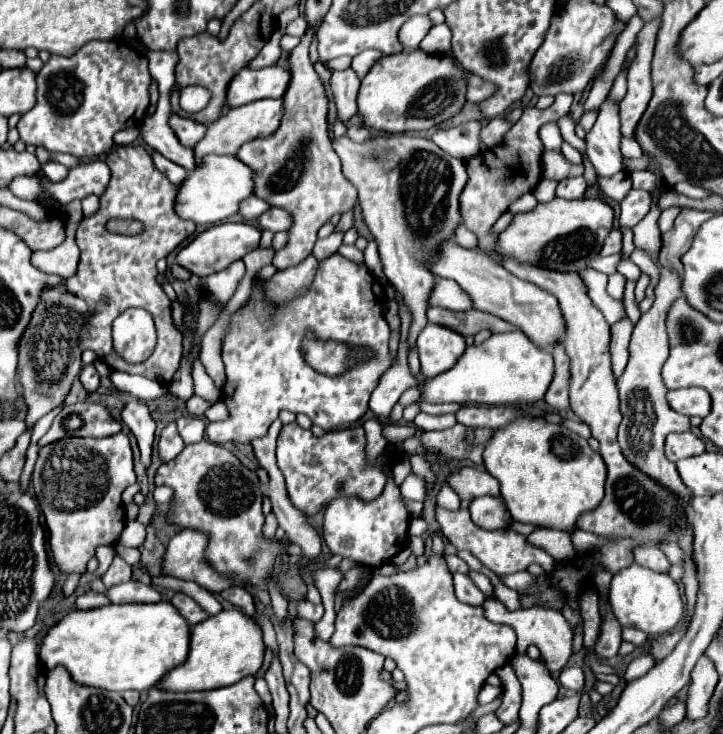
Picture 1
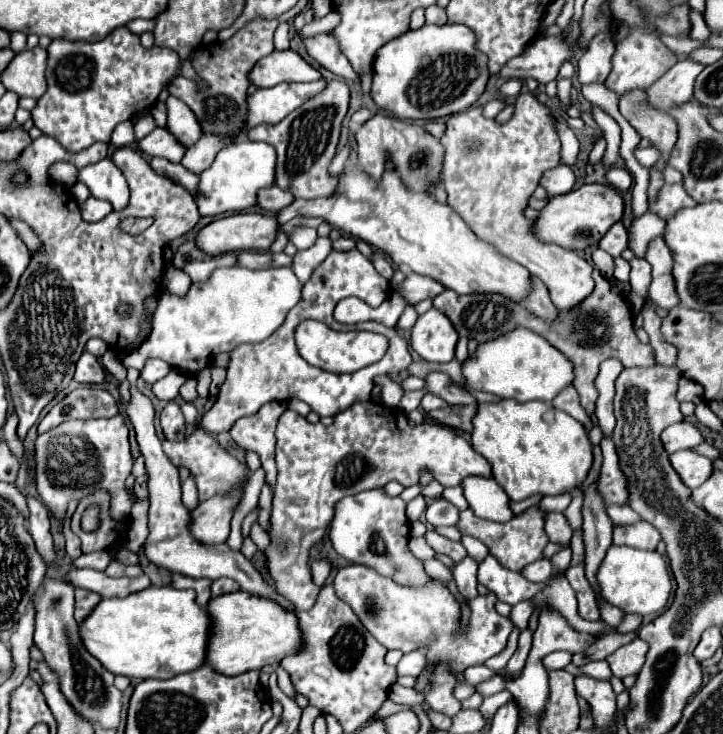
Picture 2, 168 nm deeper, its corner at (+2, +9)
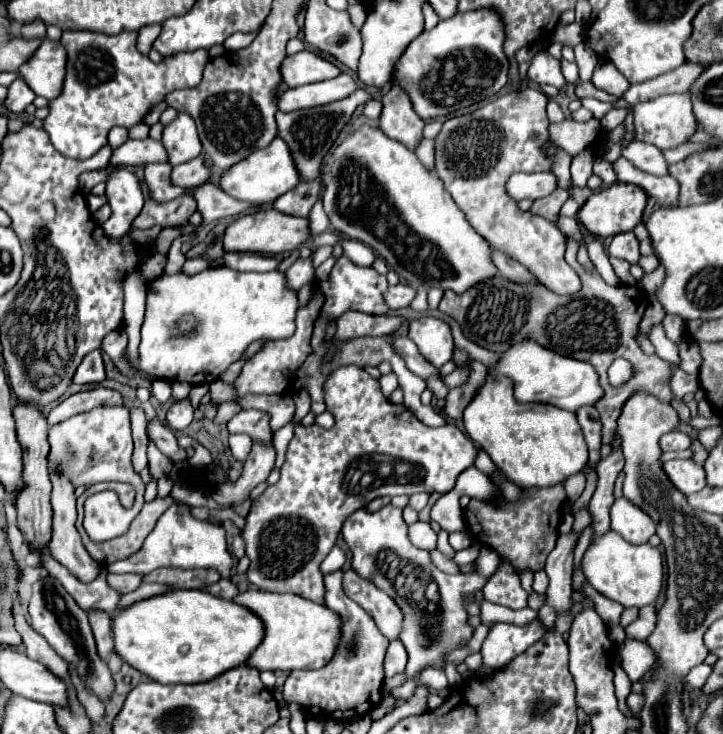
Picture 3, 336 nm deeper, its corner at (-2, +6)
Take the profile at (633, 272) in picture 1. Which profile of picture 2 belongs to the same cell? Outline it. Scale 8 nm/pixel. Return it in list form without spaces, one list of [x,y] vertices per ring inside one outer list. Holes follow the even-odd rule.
[[[633,259],[631,261],[631,293],[629,293],[629,303],[633,313],[637,315],[643,307],[643,297],[647,295],[647,287],[651,283],[651,265],[647,259]]]

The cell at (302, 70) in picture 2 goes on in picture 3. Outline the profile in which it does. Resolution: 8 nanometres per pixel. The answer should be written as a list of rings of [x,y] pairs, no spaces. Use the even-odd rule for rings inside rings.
[[[307,50],[297,52],[293,56],[287,56],[281,64],[283,82],[289,88],[329,80],[329,78],[335,78],[339,74],[341,72],[337,66],[333,66],[331,62],[325,62],[323,58],[319,58],[313,52],[307,52]]]

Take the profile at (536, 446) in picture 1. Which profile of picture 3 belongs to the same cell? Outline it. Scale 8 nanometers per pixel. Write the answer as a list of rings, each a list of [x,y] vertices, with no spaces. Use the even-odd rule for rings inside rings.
[[[509,378],[487,380],[483,384],[483,390],[475,394],[471,404],[463,412],[463,424],[465,424],[469,438],[491,456],[491,460],[503,472],[503,476],[523,490],[549,488],[549,486],[561,484],[569,476],[581,472],[587,464],[587,446],[585,446],[585,438],[577,424],[575,414],[561,410],[557,406],[551,406],[551,404],[519,404],[513,398],[513,388],[511,388]]]

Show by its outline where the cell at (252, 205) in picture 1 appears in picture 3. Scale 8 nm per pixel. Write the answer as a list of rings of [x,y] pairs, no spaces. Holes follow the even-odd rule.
[[[319,178],[311,184],[297,184],[293,190],[279,196],[273,202],[273,208],[283,214],[289,214],[289,216],[305,218],[309,214],[311,206],[315,204],[317,196],[319,196]]]

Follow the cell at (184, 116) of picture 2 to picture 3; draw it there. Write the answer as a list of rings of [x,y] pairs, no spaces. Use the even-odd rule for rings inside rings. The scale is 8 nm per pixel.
[[[179,112],[177,118],[165,126],[161,142],[167,148],[171,166],[183,164],[201,152],[195,122],[187,112]]]

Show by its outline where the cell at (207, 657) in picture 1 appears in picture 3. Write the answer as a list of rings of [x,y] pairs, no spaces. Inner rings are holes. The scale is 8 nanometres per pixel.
[[[249,590],[233,598],[239,606],[249,608],[263,622],[265,636],[261,644],[247,658],[247,666],[263,670],[295,670],[295,668],[321,668],[331,660],[339,640],[339,616],[325,610],[321,604],[307,602],[293,594],[273,594],[263,590]]]

